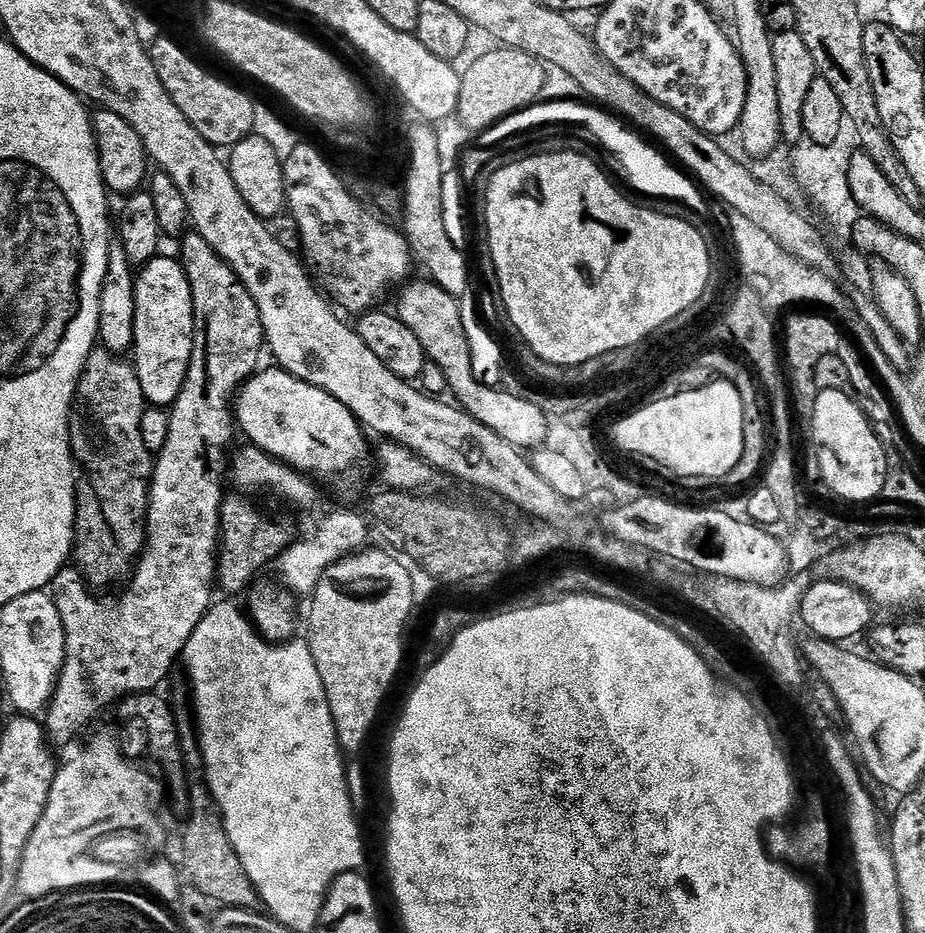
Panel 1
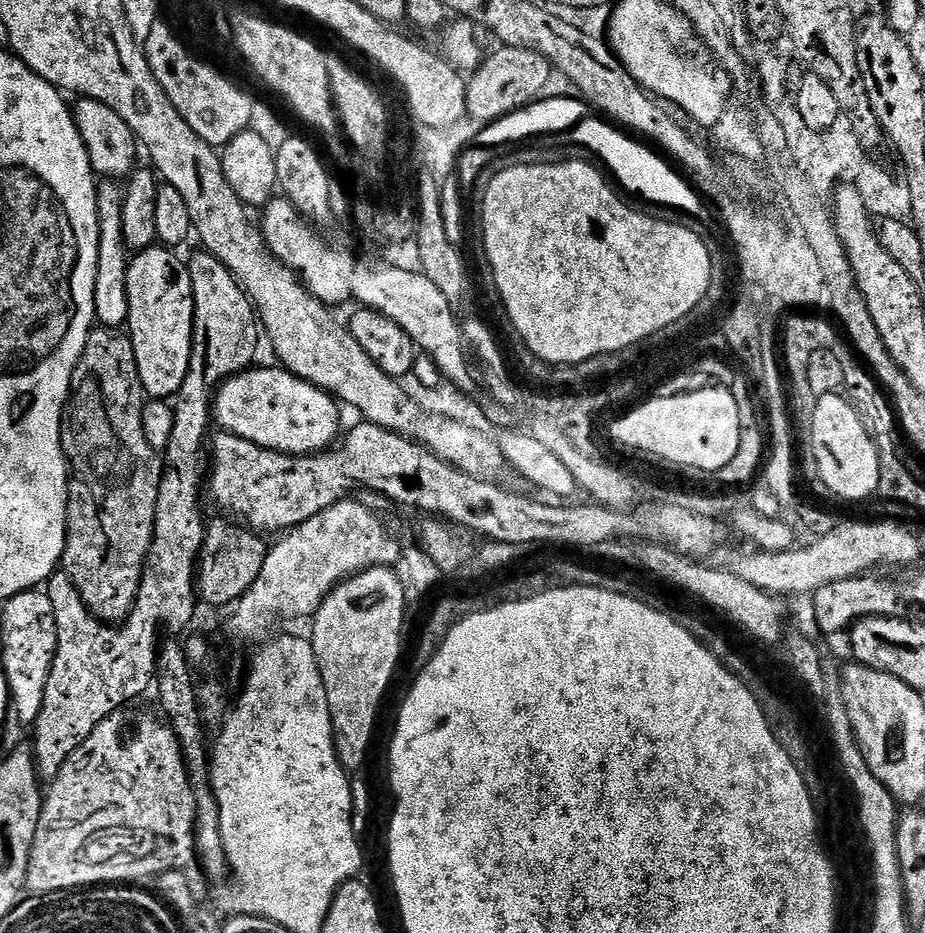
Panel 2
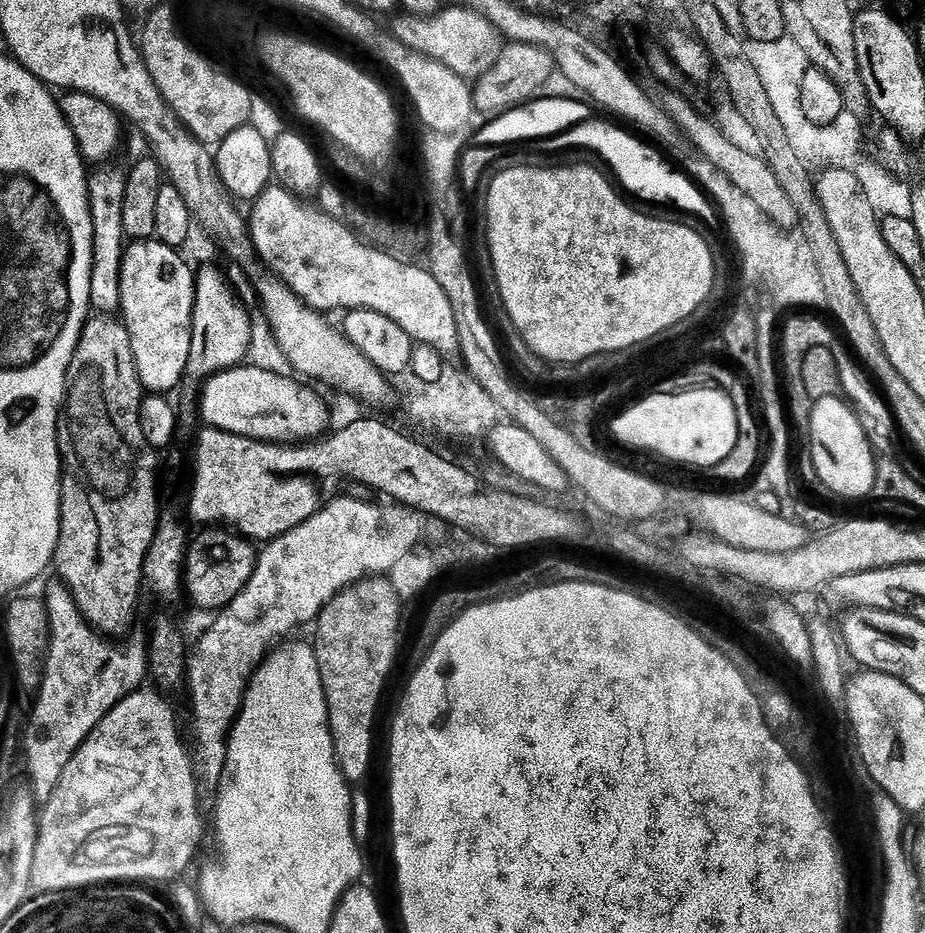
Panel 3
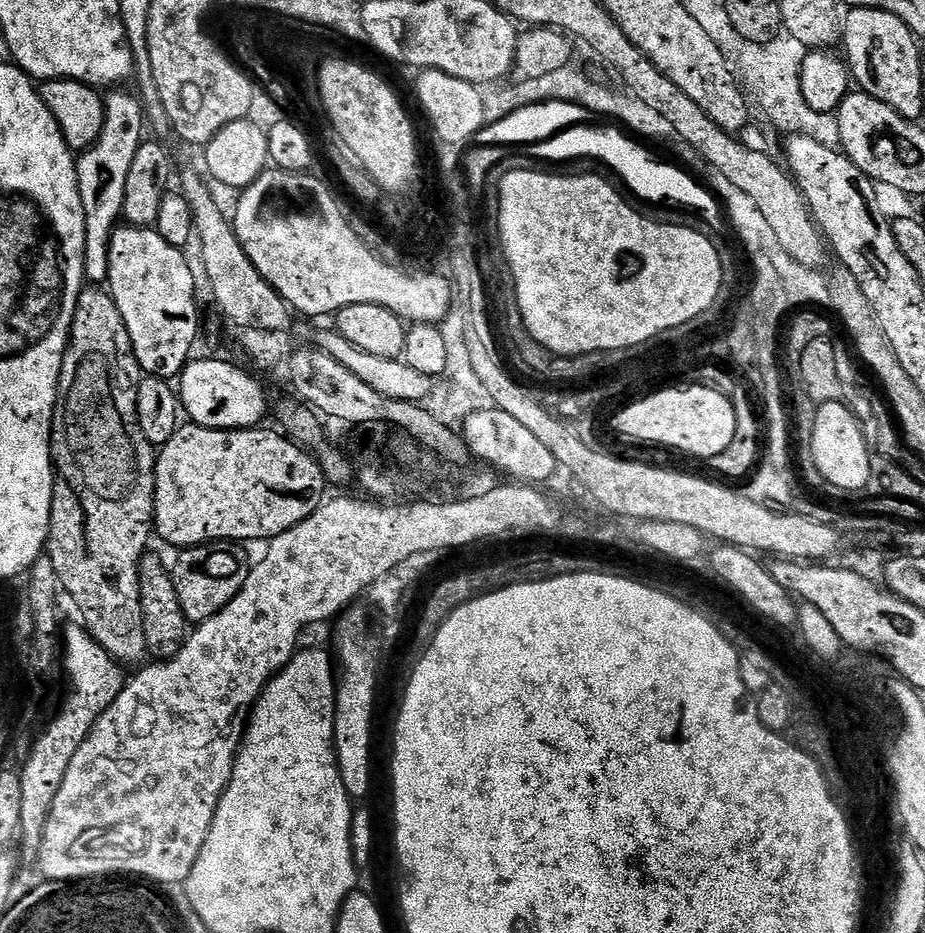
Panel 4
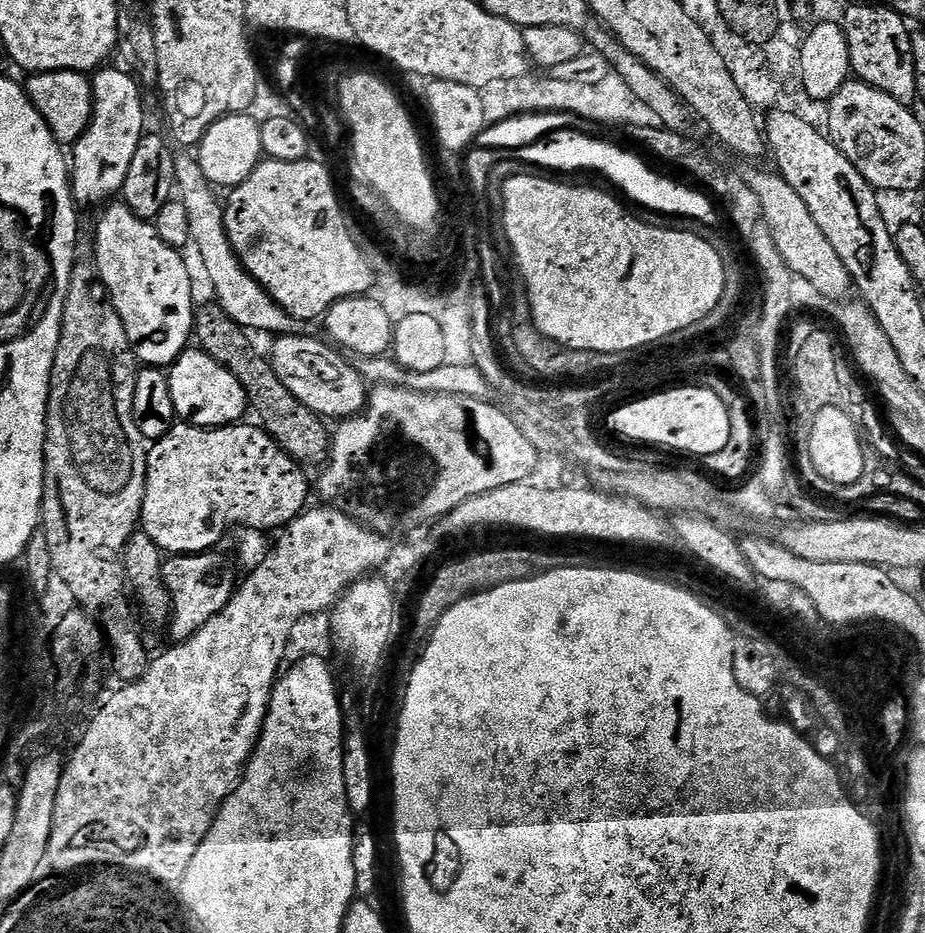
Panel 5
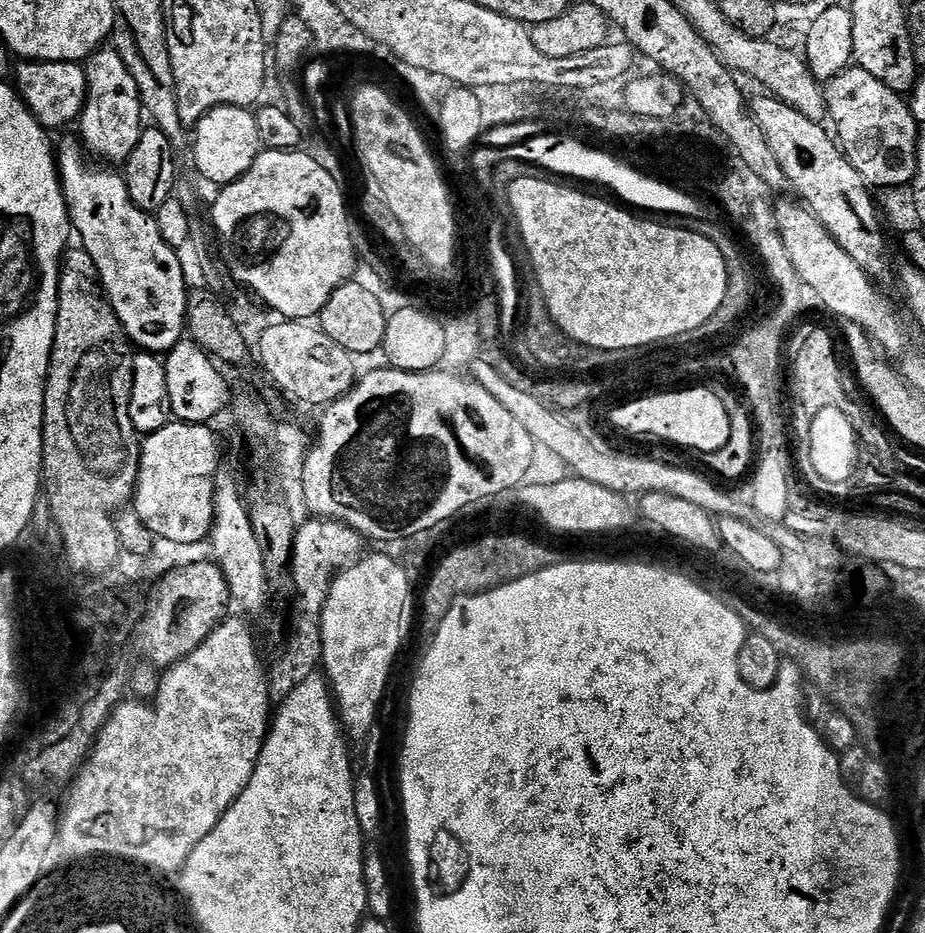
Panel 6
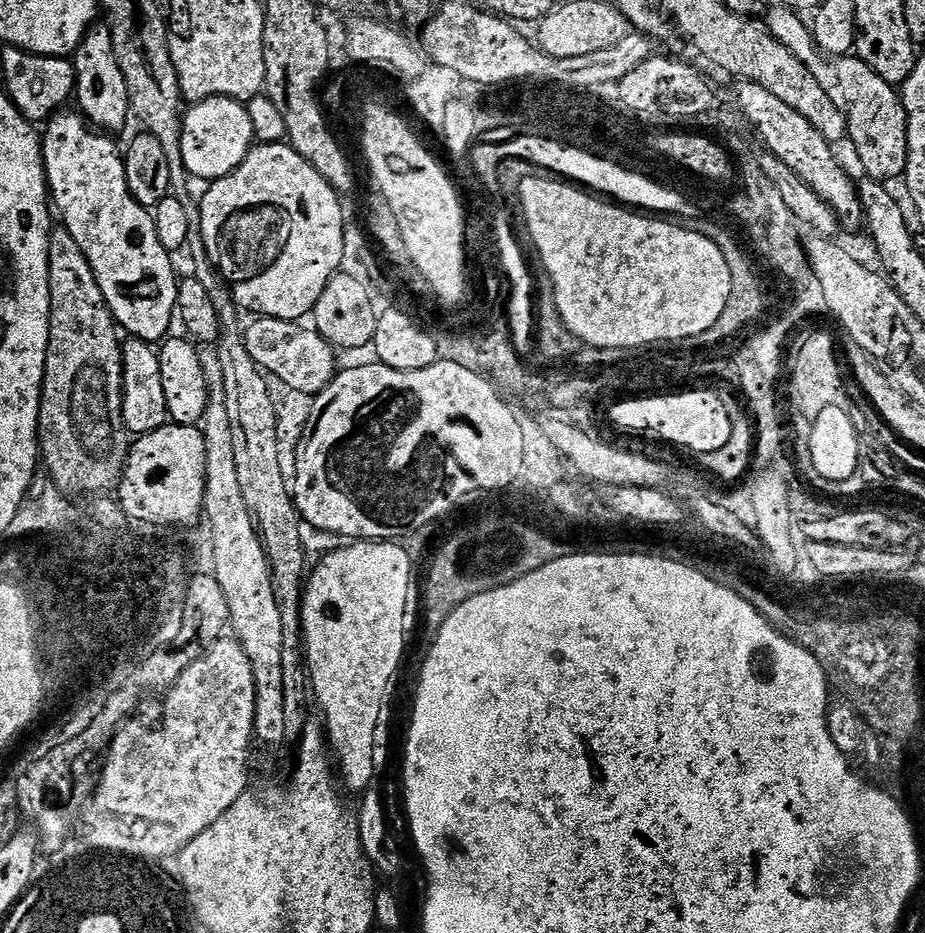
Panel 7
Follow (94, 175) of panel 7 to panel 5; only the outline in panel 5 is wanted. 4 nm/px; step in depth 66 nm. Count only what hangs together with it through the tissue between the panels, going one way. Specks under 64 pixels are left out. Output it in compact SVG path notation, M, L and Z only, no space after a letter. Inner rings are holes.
M123 202L109 203L101 212L104 213L96 224L96 270L106 286L114 310L118 310L118 318L122 318L122 326L126 326L126 338L130 338L137 361L150 368L167 369L189 347L194 336L197 309L191 300L192 280L188 264L177 249L162 242L155 223L138 218Z

